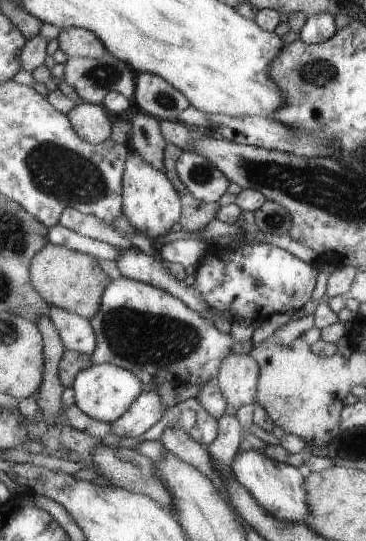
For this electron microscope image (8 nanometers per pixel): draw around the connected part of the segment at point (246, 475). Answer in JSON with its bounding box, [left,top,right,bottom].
[230,448,310,523]

